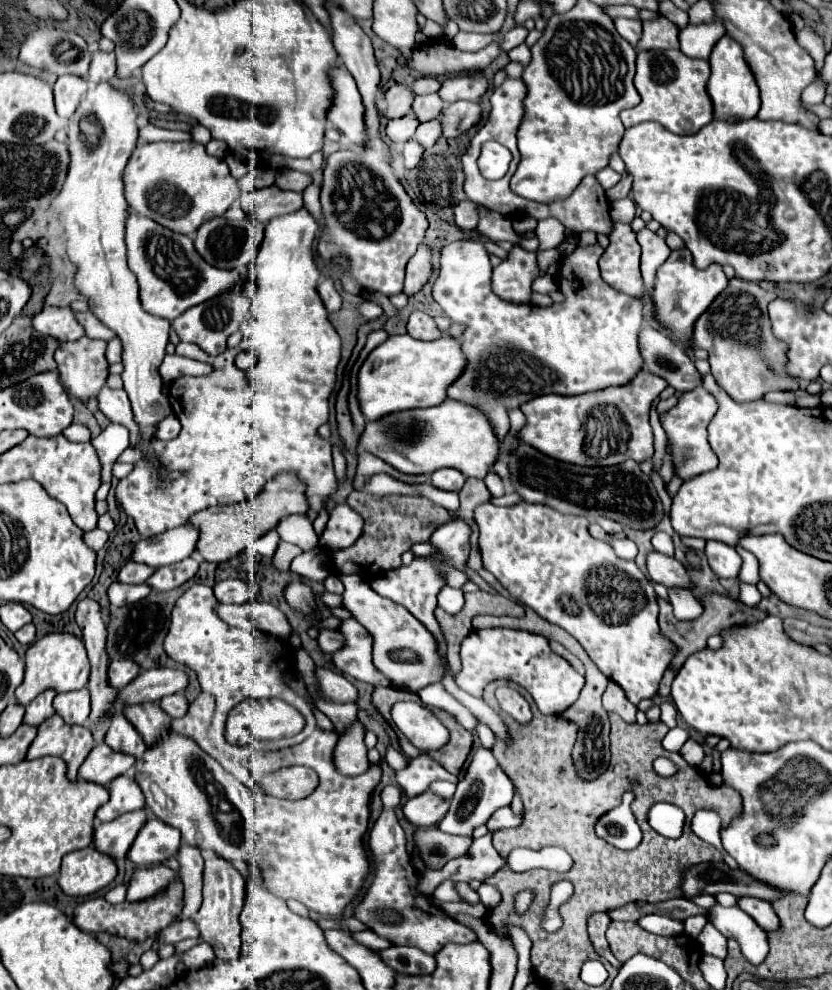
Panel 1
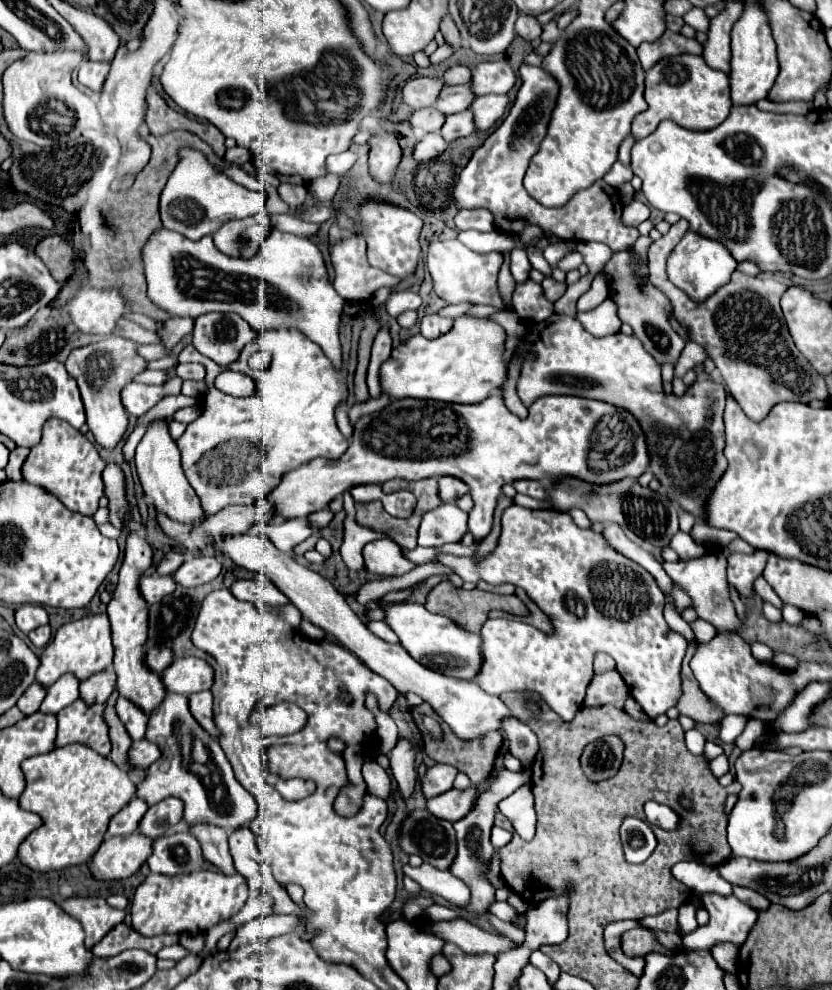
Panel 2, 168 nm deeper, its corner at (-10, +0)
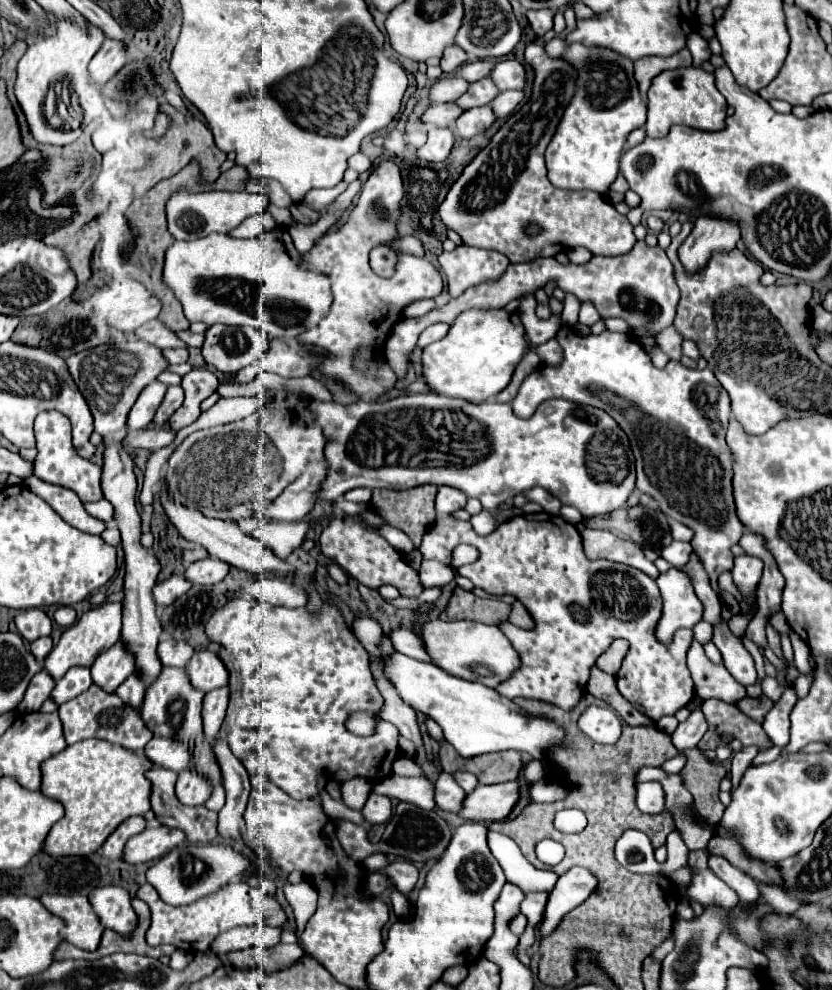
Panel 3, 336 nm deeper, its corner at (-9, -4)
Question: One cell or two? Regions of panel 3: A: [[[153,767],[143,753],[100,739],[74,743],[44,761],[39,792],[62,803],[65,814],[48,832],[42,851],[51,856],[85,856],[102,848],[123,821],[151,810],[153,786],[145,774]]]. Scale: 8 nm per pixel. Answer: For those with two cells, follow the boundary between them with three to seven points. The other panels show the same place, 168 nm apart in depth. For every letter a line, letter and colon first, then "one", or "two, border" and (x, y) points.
A: one

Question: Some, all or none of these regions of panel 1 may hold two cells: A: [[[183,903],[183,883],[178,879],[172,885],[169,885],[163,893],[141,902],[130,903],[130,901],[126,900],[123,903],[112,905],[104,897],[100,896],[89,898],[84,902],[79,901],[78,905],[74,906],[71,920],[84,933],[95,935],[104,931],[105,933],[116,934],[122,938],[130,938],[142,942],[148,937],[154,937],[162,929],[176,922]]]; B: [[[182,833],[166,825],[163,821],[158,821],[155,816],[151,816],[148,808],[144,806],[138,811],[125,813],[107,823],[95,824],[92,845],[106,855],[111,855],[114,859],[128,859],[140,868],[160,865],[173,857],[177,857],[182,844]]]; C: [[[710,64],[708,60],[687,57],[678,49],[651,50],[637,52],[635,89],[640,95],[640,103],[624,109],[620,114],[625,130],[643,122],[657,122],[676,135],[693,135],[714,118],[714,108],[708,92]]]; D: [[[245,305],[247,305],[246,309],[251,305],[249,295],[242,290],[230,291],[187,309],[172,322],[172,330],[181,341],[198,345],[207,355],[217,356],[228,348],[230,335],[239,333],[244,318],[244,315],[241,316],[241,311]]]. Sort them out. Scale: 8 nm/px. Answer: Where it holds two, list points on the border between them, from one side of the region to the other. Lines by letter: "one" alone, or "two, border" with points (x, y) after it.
A: one
B: two, border (151, 817), (136, 834), (126, 852), (127, 855)
C: one
D: one

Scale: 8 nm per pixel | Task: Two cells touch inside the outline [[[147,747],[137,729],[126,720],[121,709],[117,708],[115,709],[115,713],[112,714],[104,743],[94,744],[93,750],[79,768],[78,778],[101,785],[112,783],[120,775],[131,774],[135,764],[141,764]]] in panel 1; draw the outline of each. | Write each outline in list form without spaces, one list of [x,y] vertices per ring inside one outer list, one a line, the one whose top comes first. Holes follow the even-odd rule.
[[[119,708],[115,709],[115,713],[112,714],[104,742],[111,749],[128,753],[129,756],[136,758],[136,764],[141,764],[148,747],[143,737],[133,727],[133,724],[126,720]]]
[[[105,742],[95,743],[93,750],[79,768],[78,778],[106,785],[120,775],[131,774],[135,764],[136,758],[128,753],[111,749]]]

